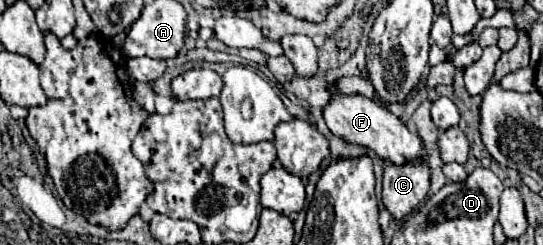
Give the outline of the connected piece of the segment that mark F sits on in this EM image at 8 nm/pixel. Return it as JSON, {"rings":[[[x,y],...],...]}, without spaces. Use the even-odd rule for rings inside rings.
{"rings":[[[331,83],[327,87],[327,93],[329,93],[329,103],[323,107],[323,117],[333,135],[339,135],[339,137],[347,139],[349,143],[359,143],[359,145],[375,151],[381,159],[387,159],[395,165],[403,165],[407,161],[421,157],[423,143],[421,143],[419,135],[409,131],[407,125],[397,115],[393,115],[387,107],[383,107],[383,105],[375,103],[373,99],[363,97],[359,93],[345,95],[345,93],[337,91],[335,83]]]}

